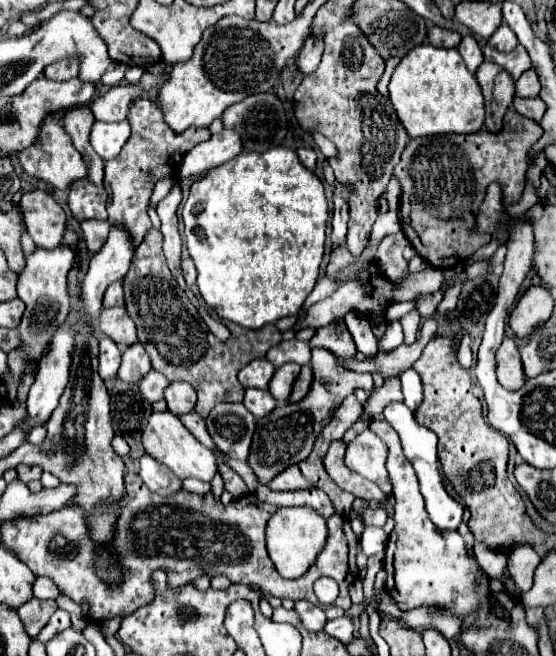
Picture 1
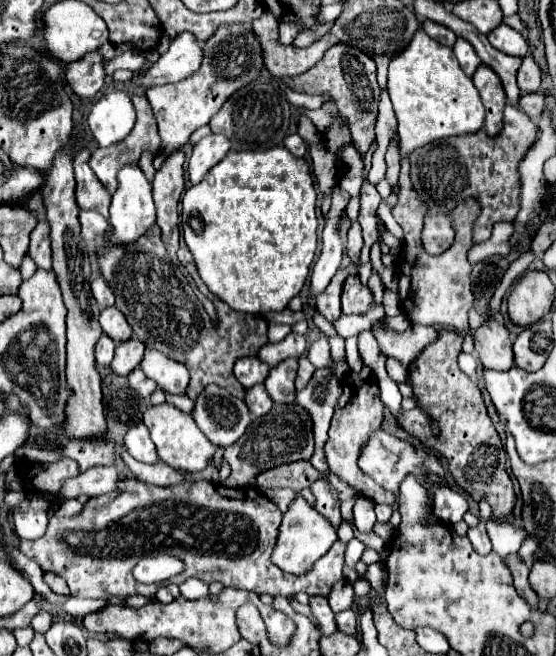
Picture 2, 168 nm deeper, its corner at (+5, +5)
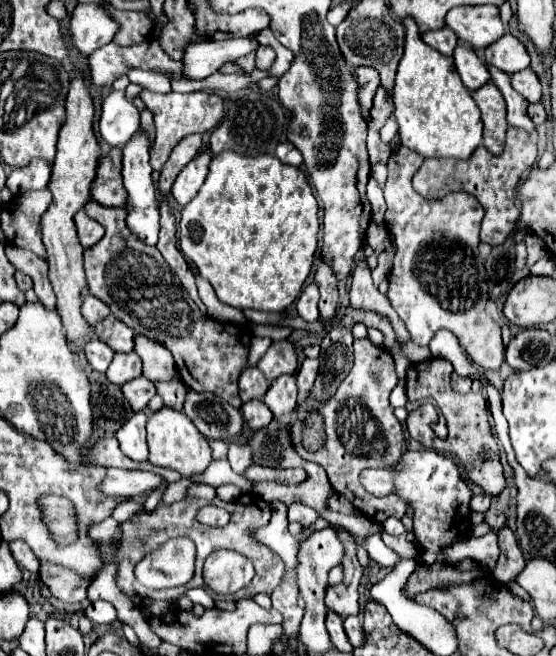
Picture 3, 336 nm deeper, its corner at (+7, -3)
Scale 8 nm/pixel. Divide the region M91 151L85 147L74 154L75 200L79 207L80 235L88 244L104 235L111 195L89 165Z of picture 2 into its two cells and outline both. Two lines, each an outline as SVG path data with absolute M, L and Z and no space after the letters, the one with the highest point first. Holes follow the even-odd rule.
M85 147L74 154L75 200L79 210L91 210L109 216L111 195L89 165L91 151Z
M79 210L80 235L88 244L94 244L96 237L104 235L108 229L107 218L91 210Z

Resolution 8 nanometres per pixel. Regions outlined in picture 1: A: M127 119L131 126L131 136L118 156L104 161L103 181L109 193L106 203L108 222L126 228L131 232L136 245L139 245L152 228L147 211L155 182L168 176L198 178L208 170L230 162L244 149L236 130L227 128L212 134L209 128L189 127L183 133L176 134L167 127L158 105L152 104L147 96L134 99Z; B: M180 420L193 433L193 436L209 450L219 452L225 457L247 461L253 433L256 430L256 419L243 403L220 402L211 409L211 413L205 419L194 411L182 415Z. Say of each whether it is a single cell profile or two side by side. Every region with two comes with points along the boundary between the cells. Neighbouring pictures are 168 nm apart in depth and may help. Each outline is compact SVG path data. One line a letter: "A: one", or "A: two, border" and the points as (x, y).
A: two, border (212, 134), (197, 143), (182, 158), (178, 171), (179, 175)
B: two, border (205, 419), (205, 427), (217, 451)

